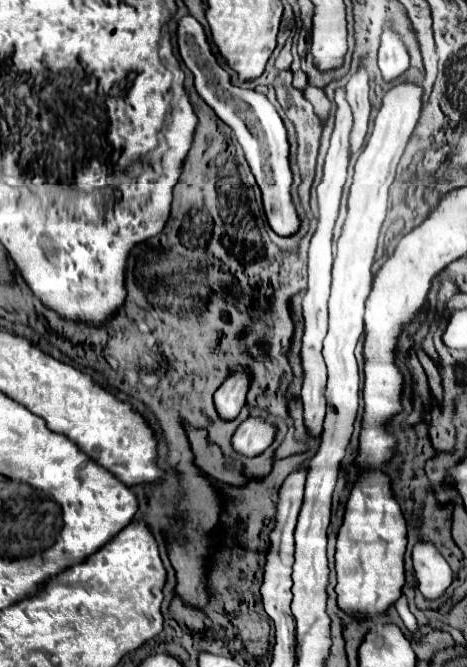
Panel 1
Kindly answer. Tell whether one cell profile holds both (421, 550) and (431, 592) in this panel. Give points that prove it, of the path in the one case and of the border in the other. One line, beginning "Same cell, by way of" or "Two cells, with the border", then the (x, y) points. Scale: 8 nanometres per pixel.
Same cell, by way of (433, 571)

